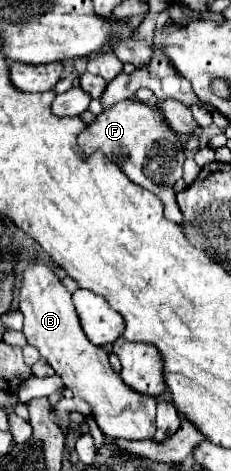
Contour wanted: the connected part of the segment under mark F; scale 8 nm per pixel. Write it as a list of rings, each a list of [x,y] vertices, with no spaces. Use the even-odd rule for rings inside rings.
[[[124,99],[112,109],[102,111],[86,127],[86,131],[80,133],[78,141],[86,153],[102,149],[106,157],[110,157],[114,163],[120,165],[120,169],[124,169],[130,181],[136,181],[144,189],[156,193],[166,209],[164,214],[167,219],[178,225],[184,221],[184,215],[176,203],[174,183],[182,177],[186,147],[182,145],[180,137],[170,129],[158,107],[150,107],[148,103],[138,99]]]

